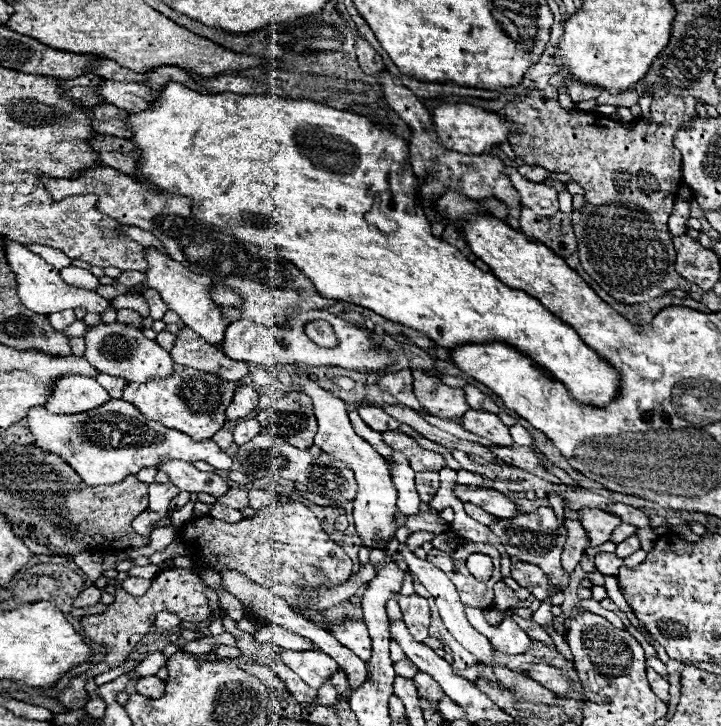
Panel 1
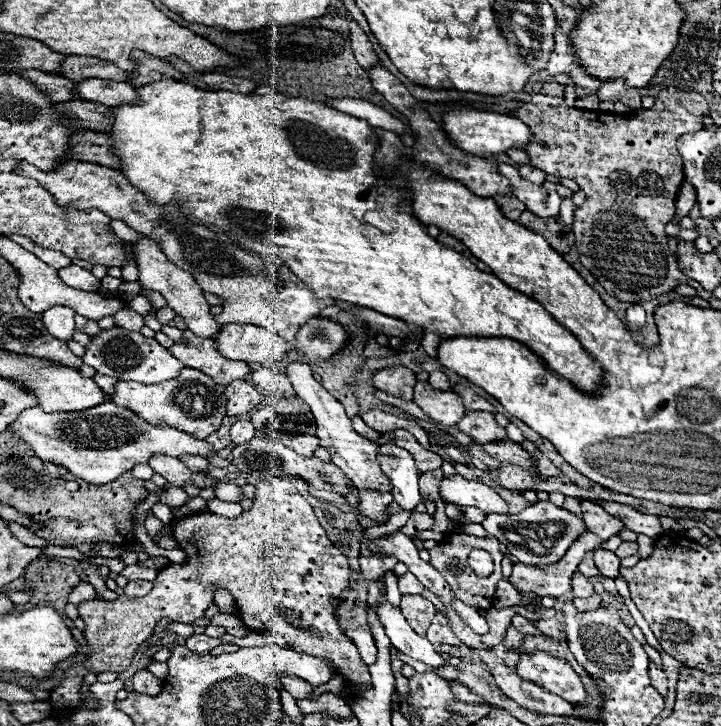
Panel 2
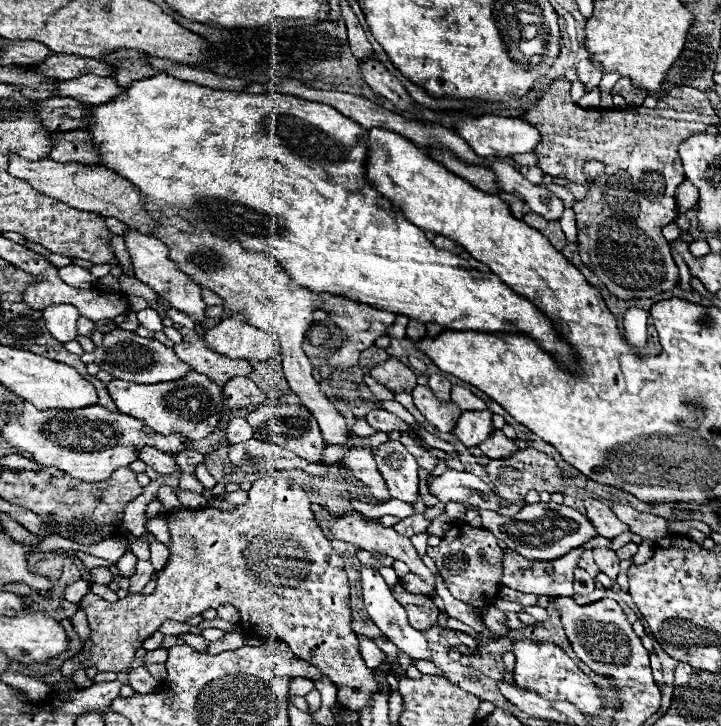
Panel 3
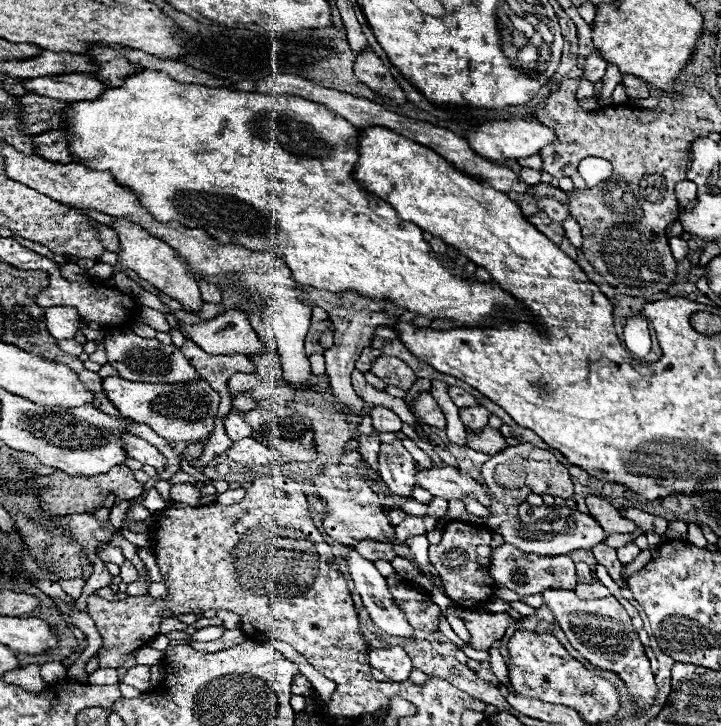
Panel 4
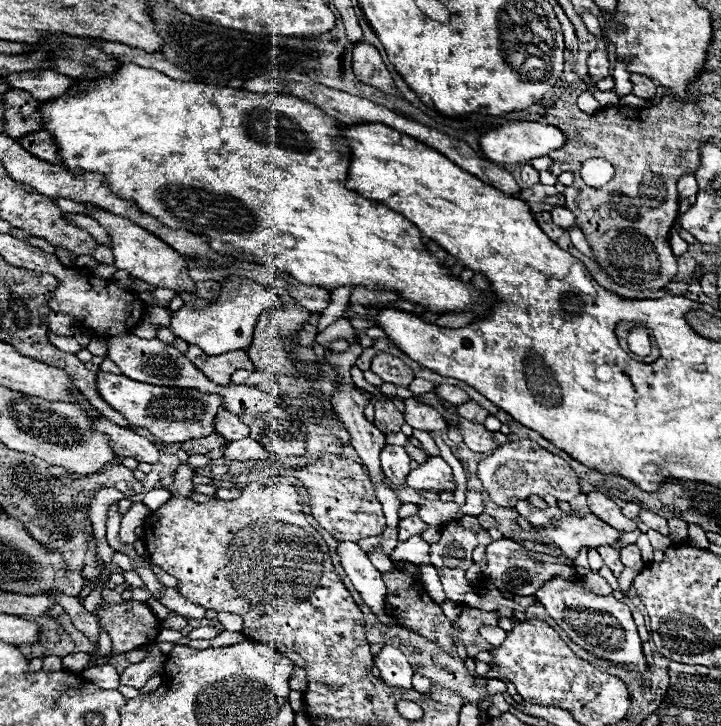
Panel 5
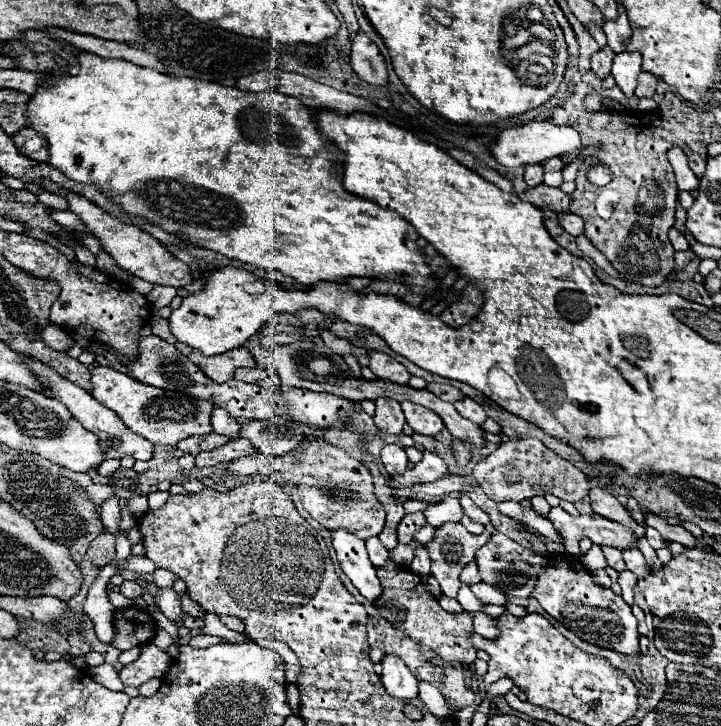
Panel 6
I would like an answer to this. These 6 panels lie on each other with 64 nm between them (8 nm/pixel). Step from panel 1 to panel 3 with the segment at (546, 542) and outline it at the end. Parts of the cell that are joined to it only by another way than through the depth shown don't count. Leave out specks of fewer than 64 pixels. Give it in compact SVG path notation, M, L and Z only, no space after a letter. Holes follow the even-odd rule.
M538 502L524 506L516 516L502 516L492 510L480 510L482 528L488 528L498 540L502 540L514 552L522 552L528 560L556 560L570 552L572 548L582 546L590 538L598 536L586 516L554 502Z

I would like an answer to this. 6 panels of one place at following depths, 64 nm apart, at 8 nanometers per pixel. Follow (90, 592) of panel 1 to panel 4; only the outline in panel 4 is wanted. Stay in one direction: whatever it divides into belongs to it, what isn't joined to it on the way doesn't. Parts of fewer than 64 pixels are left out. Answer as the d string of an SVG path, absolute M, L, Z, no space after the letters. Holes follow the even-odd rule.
M74 578L74 580L58 580L60 586L64 588L64 592L72 598L72 600L78 600L82 596L82 588L86 584L84 578Z

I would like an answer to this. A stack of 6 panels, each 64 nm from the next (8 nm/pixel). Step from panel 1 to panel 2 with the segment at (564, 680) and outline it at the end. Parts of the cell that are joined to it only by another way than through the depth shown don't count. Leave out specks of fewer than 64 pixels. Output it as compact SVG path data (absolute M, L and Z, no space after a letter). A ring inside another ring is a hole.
M544 652L536 654L522 654L516 672L542 686L544 690L562 696L568 702L586 702L586 690L582 688L580 676L574 674L574 670L560 658L548 656Z

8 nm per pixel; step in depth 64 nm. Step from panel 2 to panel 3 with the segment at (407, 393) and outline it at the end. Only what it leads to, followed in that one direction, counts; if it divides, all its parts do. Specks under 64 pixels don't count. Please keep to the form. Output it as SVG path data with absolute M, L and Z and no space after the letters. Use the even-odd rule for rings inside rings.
M388 358L380 366L376 366L370 376L394 394L412 392L412 388L416 386L416 374L396 358Z

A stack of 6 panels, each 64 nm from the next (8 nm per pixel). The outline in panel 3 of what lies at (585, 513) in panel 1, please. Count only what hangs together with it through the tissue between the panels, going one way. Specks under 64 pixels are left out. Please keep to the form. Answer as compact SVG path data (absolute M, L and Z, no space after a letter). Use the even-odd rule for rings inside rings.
M586 498L584 508L586 508L588 520L592 520L592 526L604 538L614 538L614 536L624 534L624 532L630 530L624 522L620 522L614 516L614 512L608 508L608 504L598 500L598 498Z

